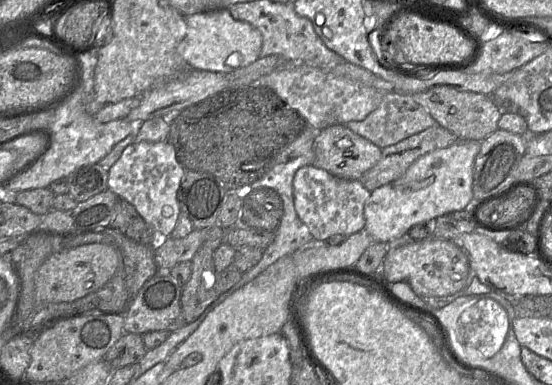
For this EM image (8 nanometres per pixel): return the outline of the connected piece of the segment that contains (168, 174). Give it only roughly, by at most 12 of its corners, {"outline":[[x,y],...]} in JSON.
{"outline":[[127,146],[107,187],[132,204],[158,238],[181,210],[185,174],[174,147]]}

